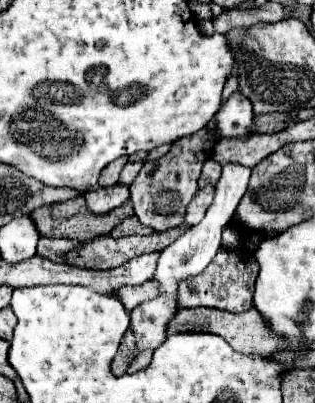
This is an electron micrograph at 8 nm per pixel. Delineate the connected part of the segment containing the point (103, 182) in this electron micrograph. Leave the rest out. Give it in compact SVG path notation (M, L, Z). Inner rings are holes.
M121 156L117 160L113 160L103 172L101 172L101 178L99 178L99 186L101 188L107 188L107 186L115 186L119 182L119 172L121 168L127 164L127 156Z

